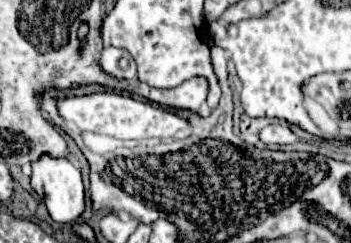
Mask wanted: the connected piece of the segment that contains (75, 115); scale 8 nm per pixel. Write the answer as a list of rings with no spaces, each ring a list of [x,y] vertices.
[[[99,92],[91,96],[59,100],[59,114],[67,122],[73,122],[81,132],[97,132],[97,134],[119,138],[119,140],[129,140],[129,138],[143,140],[149,136],[167,138],[167,136],[173,136],[177,130],[183,130],[189,126],[185,118],[181,118],[179,114],[171,110],[163,110],[157,104],[141,102],[117,92]]]

